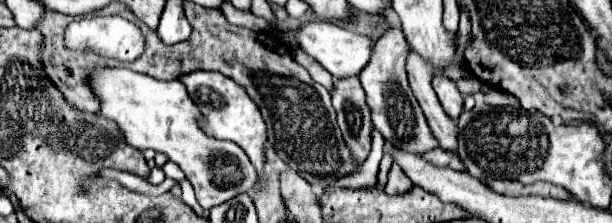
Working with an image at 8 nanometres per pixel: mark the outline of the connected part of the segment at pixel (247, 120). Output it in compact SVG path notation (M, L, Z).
M190 72L180 78L180 82L188 88L190 98L194 104L204 112L202 130L218 140L230 140L238 144L258 170L258 178L264 178L264 142L266 142L266 124L260 116L260 110L256 102L248 96L248 92L234 82L232 78L220 74L220 72Z

